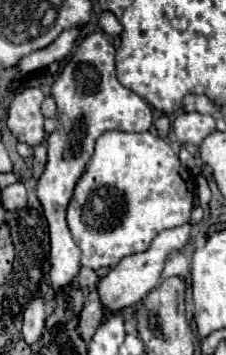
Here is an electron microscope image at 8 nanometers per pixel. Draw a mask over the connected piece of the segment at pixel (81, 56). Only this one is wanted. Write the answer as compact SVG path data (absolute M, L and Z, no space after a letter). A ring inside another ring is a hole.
M105 33L87 35L73 57L63 67L61 75L51 87L51 95L57 103L57 129L49 135L49 159L47 167L37 183L37 197L43 205L43 213L49 223L51 237L51 283L55 289L71 283L79 273L79 247L75 245L69 227L67 227L67 205L71 201L71 193L85 173L93 157L95 139L105 131L125 131L125 133L143 133L153 125L153 113L147 101L137 97L133 91L121 87L115 77L115 49Z

